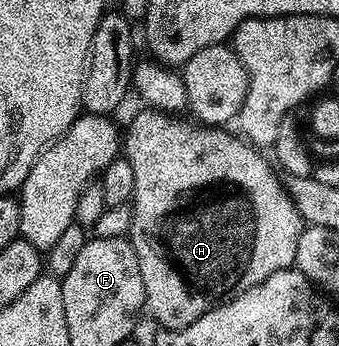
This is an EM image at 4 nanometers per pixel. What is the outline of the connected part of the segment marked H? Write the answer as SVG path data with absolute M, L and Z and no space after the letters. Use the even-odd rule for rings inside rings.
M145 107L128 124L128 132L122 136L122 152L134 170L134 190L132 191L132 230L130 239L138 254L138 270L142 270L142 286L144 287L144 303L147 311L161 324L164 330L179 330L190 326L190 322L198 322L202 314L232 297L250 290L250 286L258 286L270 274L280 272L283 268L295 265L298 254L298 238L302 231L302 221L294 202L288 196L288 189L283 179L276 177L277 169L270 163L263 151L257 150L239 135L231 136L228 130L216 126L201 126L191 119L180 120L179 115L170 112L159 112L156 108Z

